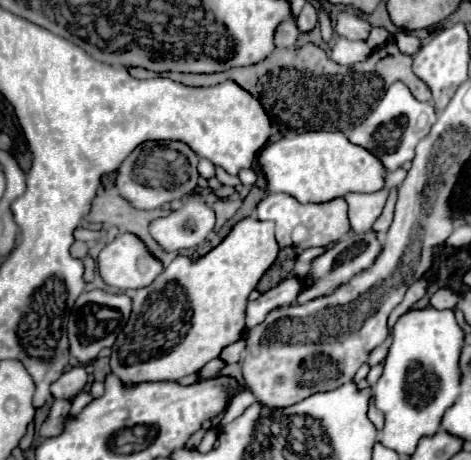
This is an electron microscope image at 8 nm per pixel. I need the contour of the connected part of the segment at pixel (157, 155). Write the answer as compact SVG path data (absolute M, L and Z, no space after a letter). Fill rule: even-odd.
M145 142L137 146L119 166L117 190L135 208L153 210L191 194L197 188L197 154L183 142Z

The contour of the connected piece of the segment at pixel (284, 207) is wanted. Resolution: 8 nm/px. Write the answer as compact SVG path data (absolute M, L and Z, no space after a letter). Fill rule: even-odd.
M269 194L265 196L257 206L257 218L273 218L277 228L275 236L281 248L313 248L313 246L327 246L339 240L339 236L345 236L351 226L347 220L347 202L343 198L335 198L325 204L299 204L293 196L287 194ZM295 236L295 240L293 240Z

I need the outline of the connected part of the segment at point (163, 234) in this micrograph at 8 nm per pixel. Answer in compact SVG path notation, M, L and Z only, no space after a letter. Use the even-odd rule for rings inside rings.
M191 194L179 210L171 212L165 218L153 220L149 230L151 236L165 250L173 252L201 244L213 230L213 224L215 224L213 210L201 200L201 196Z

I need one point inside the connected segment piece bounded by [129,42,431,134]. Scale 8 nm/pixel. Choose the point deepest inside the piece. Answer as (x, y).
(301, 89)

